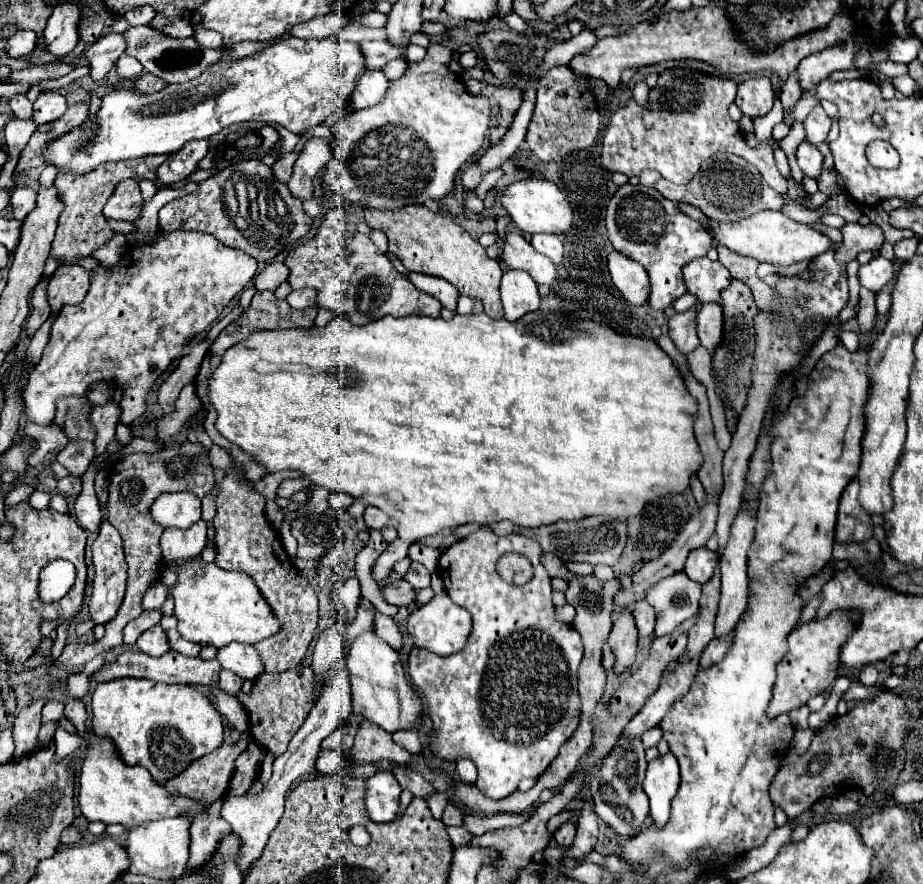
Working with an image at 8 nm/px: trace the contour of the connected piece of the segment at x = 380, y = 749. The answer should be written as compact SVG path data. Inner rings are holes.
M366 721L358 729L354 745L344 753L342 769L348 769L350 763L368 765L368 763L378 763L382 759L392 759L396 763L406 765L412 761L412 753L408 753L400 745L396 745L388 731Z

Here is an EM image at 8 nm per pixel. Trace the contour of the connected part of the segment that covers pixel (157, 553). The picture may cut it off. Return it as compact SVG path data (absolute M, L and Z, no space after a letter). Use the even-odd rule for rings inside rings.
M186 441L182 447L162 449L154 455L154 459L150 459L150 455L146 453L126 455L108 467L108 479L108 521L120 531L124 539L124 553L128 561L128 589L118 615L106 623L106 635L98 641L102 649L114 649L122 645L122 627L126 627L130 619L142 615L142 597L160 579L162 553L159 539L164 528L151 519L150 507L154 499L162 493L172 491L190 491L198 497L204 497L216 485L208 449L200 443L190 441Z

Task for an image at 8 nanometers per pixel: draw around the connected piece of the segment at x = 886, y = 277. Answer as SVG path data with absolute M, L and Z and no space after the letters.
M874 257L870 263L860 265L858 269L858 283L862 287L866 287L872 293L878 293L894 275L894 267L892 261L884 259L884 257Z

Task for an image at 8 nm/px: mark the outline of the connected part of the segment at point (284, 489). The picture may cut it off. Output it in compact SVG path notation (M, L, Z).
M302 477L284 480L276 490L276 495L282 498L290 498L293 494L302 490Z

